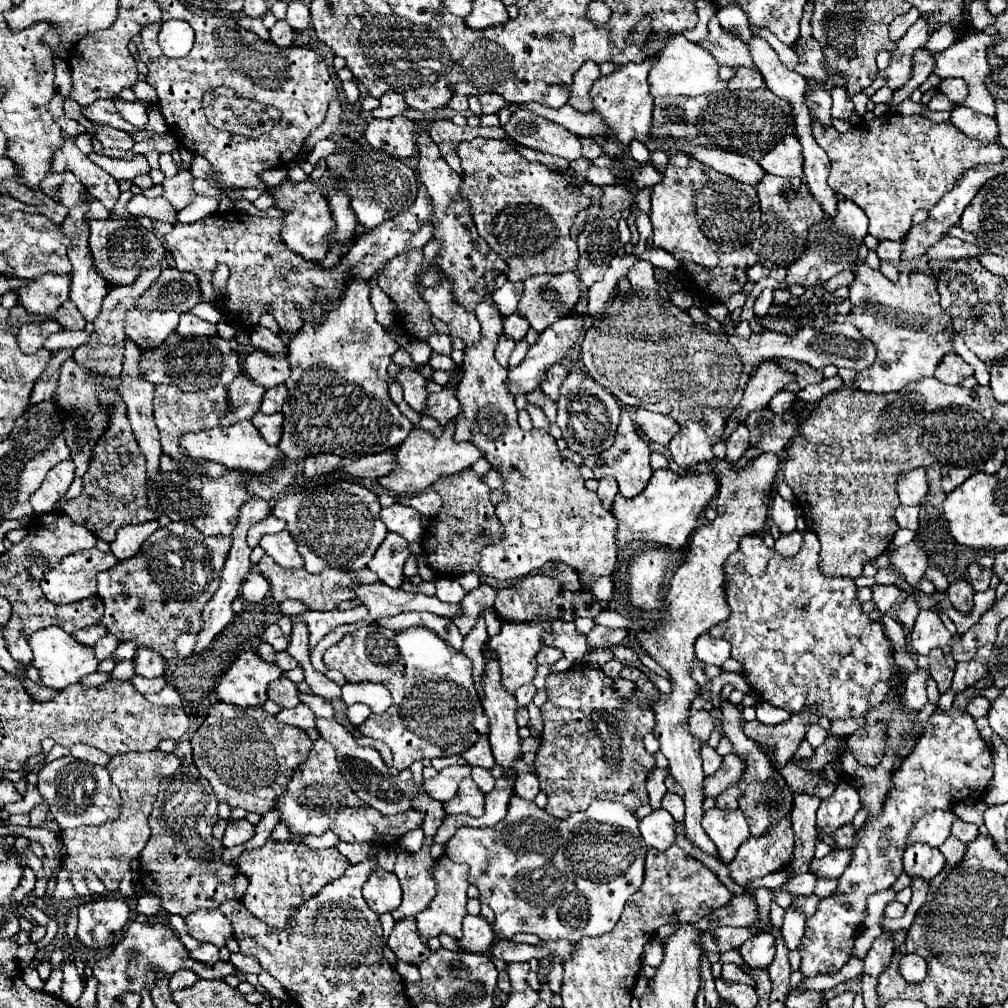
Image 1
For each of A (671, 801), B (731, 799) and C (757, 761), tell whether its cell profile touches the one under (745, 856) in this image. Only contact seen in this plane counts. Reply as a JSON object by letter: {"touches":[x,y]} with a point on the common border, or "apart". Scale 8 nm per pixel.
{"A":"apart","B":"apart","C":{"touches":[770,829]}}

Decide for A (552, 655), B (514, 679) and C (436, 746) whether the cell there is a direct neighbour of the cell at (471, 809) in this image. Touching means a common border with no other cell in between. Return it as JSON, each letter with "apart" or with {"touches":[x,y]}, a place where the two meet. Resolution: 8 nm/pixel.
{"A":"apart","B":"apart","C":"apart"}

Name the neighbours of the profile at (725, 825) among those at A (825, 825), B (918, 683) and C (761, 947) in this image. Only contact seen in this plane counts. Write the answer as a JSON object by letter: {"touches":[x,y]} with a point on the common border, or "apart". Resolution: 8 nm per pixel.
{"A":"apart","B":"apart","C":"apart"}

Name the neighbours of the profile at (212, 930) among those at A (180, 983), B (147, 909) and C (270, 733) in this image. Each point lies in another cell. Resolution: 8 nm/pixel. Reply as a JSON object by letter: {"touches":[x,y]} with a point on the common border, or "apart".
{"A":"apart","B":"apart","C":"apart"}

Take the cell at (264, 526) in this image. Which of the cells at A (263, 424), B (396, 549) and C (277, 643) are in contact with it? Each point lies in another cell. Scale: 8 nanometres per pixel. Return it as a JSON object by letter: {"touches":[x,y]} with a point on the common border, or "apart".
{"A":"apart","B":"apart","C":"apart"}

